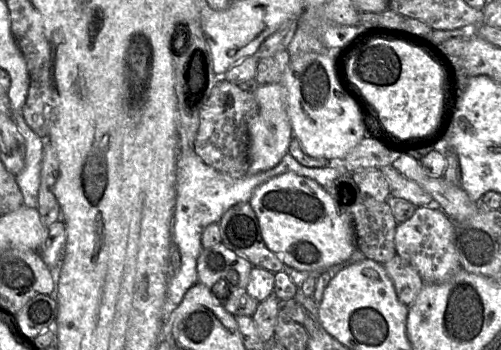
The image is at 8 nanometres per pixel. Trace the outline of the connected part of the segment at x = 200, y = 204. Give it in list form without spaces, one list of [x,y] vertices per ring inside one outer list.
[[[193,148],[179,152],[172,242],[180,250],[181,264],[177,274],[169,279],[167,300],[179,305],[187,291],[193,285],[199,283],[197,262],[202,250],[201,237],[204,229],[212,223],[218,223],[223,214],[232,206],[242,202],[249,202],[257,187],[276,176],[289,172],[312,179],[326,189],[346,170],[343,168],[342,162],[339,161],[330,161],[330,166],[324,168],[308,168],[301,165],[287,153],[280,163],[270,170],[241,178],[232,178],[206,165]]]

